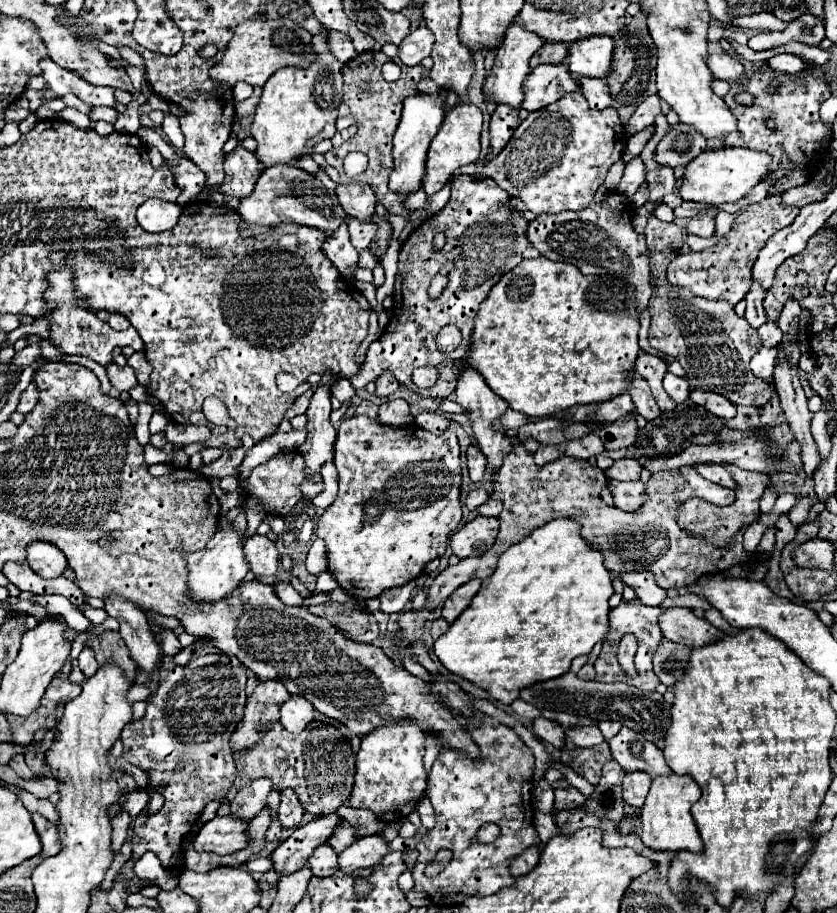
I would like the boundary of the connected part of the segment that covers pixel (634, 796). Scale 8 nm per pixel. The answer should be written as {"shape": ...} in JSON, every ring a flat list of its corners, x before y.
{"shape":[[642,771,626,773,624,781,622,781,624,803,628,803,632,807,642,807,646,795,648,795,648,789,650,789,650,781,652,781,652,777,648,773,642,773]]}

